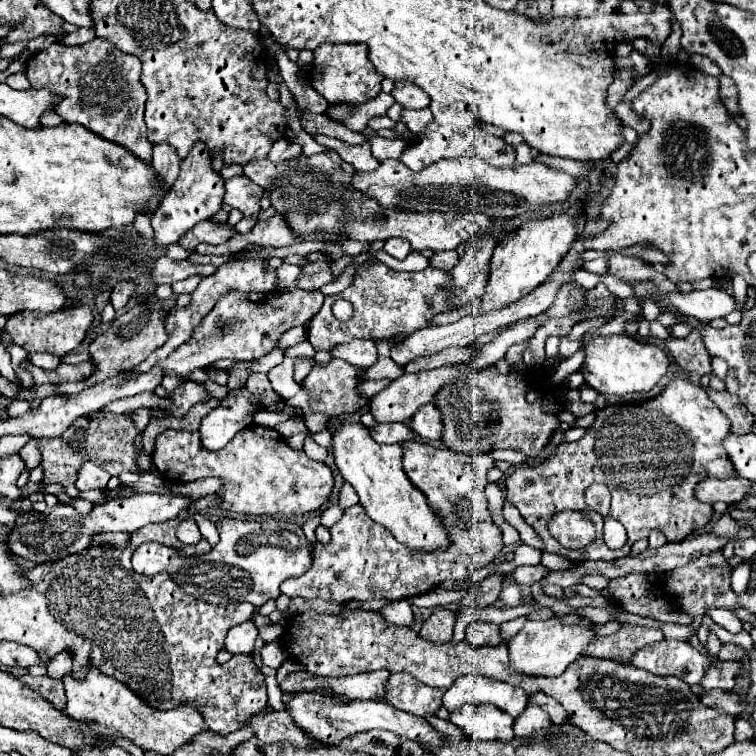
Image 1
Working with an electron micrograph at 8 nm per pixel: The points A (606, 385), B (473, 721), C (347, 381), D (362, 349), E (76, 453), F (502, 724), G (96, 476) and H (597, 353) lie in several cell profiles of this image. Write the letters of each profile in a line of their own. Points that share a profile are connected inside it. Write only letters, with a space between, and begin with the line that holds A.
A H
B F
C
D
E
G

